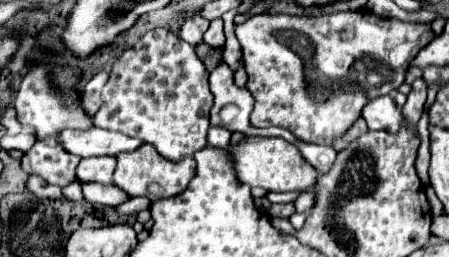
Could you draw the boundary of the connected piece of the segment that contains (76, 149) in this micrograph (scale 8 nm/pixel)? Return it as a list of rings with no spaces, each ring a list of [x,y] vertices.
[[[63,129],[59,135],[59,145],[81,159],[97,155],[117,155],[125,151],[135,151],[143,145],[137,137],[129,137],[107,129]]]

